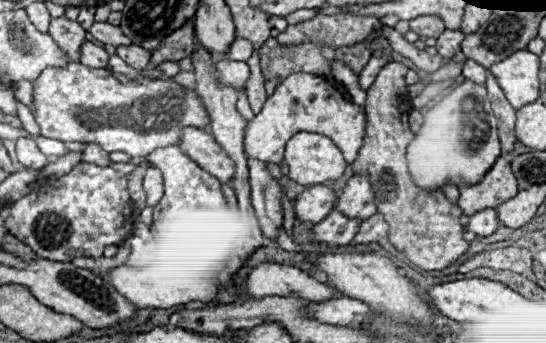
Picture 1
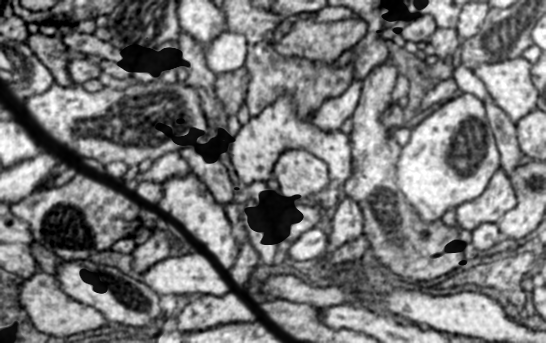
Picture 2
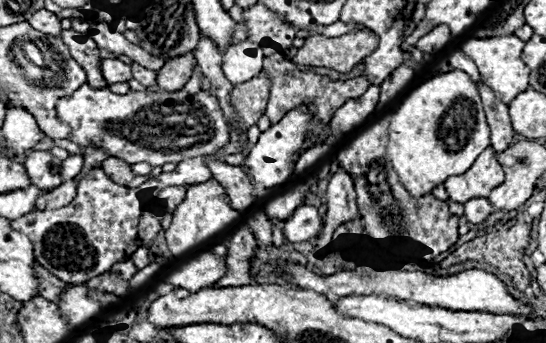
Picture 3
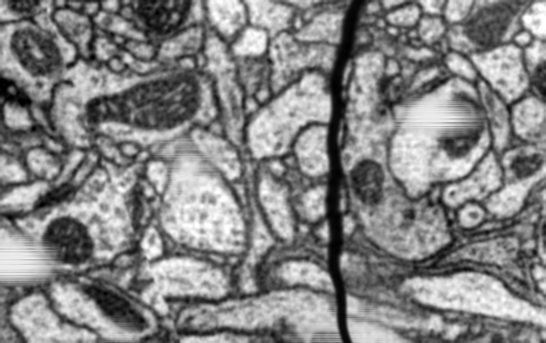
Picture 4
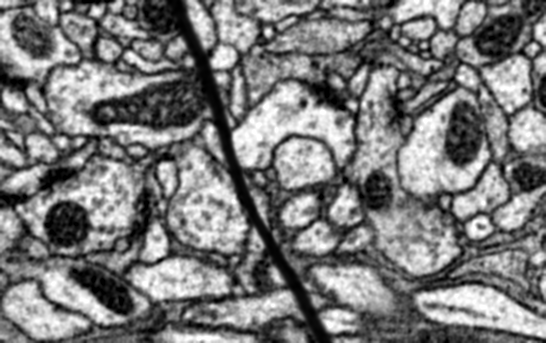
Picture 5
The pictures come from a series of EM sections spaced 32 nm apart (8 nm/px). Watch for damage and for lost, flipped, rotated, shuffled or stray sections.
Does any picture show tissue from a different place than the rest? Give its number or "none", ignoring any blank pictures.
none

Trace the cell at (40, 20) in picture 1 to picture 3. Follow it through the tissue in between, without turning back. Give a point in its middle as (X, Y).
(45, 21)

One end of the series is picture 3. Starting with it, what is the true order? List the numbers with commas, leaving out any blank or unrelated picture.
3, 2, 4, 5, 1

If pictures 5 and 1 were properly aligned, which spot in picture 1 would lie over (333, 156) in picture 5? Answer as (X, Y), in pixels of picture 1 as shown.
(341, 152)

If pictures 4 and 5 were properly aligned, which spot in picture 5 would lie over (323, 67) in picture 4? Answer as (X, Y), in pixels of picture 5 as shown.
(298, 79)

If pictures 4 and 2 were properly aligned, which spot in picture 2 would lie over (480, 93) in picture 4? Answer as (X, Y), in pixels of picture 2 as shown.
(488, 109)

